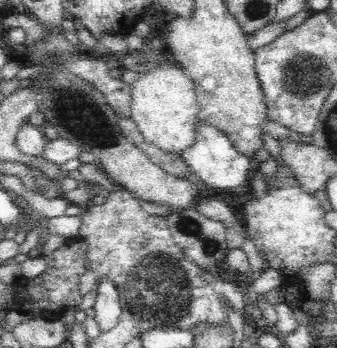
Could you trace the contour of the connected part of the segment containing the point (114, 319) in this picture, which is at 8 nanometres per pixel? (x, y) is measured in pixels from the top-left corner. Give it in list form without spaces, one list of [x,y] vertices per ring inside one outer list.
[[[101,278],[97,283],[98,294],[94,304],[95,321],[98,323],[101,332],[107,332],[118,326],[122,315],[122,306],[119,298],[117,284],[109,278]]]

